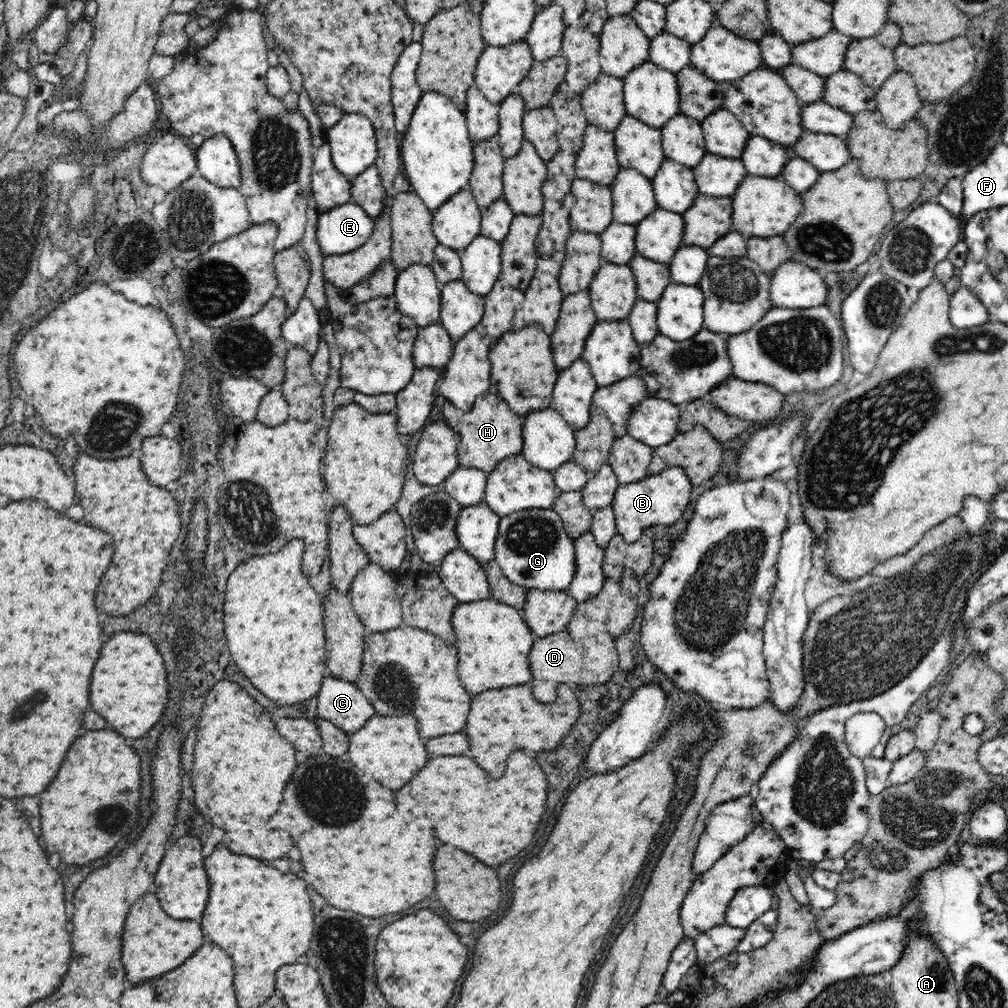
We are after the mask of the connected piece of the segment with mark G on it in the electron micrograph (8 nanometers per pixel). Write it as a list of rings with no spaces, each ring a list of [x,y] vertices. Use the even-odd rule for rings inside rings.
[[[553,508],[516,511],[500,519],[494,561],[508,580],[522,588],[568,591],[576,574],[573,540]]]

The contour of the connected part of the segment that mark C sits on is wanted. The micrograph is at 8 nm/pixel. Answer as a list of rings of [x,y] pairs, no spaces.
[[[325,676],[318,692],[317,716],[330,721],[348,736],[360,730],[377,712],[355,683]]]

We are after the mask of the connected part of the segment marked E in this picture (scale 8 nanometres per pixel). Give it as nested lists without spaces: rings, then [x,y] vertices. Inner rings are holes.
[[[346,203],[319,213],[317,242],[326,254],[339,255],[355,251],[371,236],[378,224],[360,205]]]

